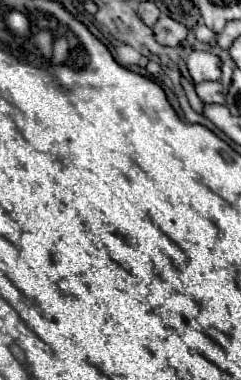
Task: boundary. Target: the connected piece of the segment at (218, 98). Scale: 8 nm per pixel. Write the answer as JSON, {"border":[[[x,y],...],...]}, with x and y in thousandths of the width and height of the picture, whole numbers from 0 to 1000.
{"border":[[[913,213],[813,218],[813,245],[846,271],[929,271],[929,224]]]}

